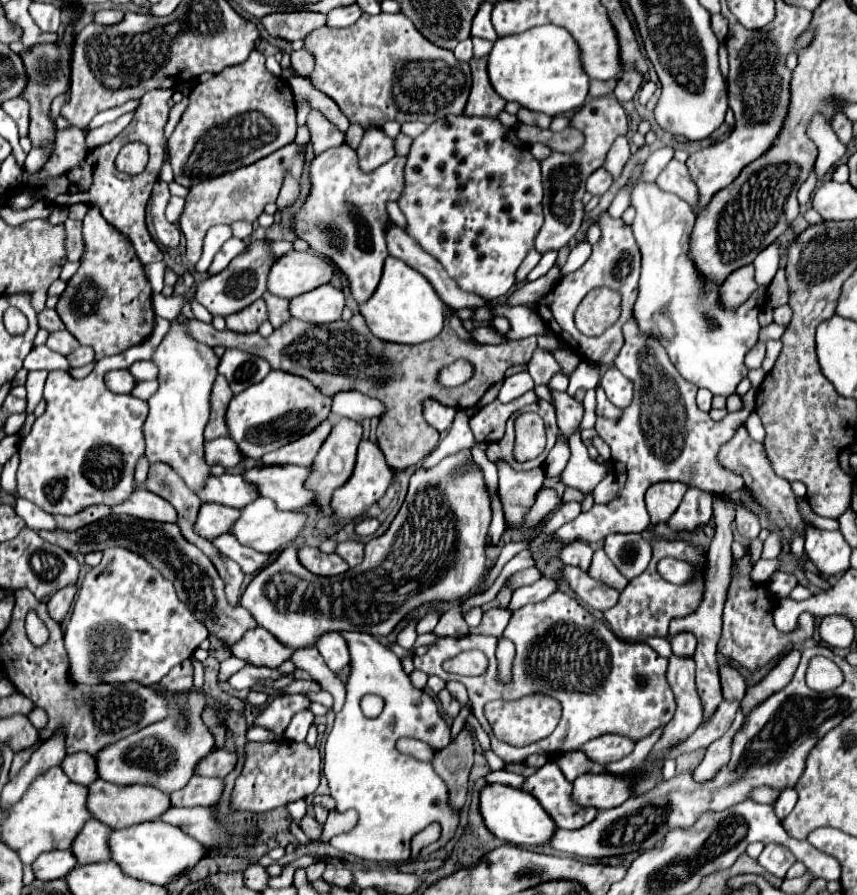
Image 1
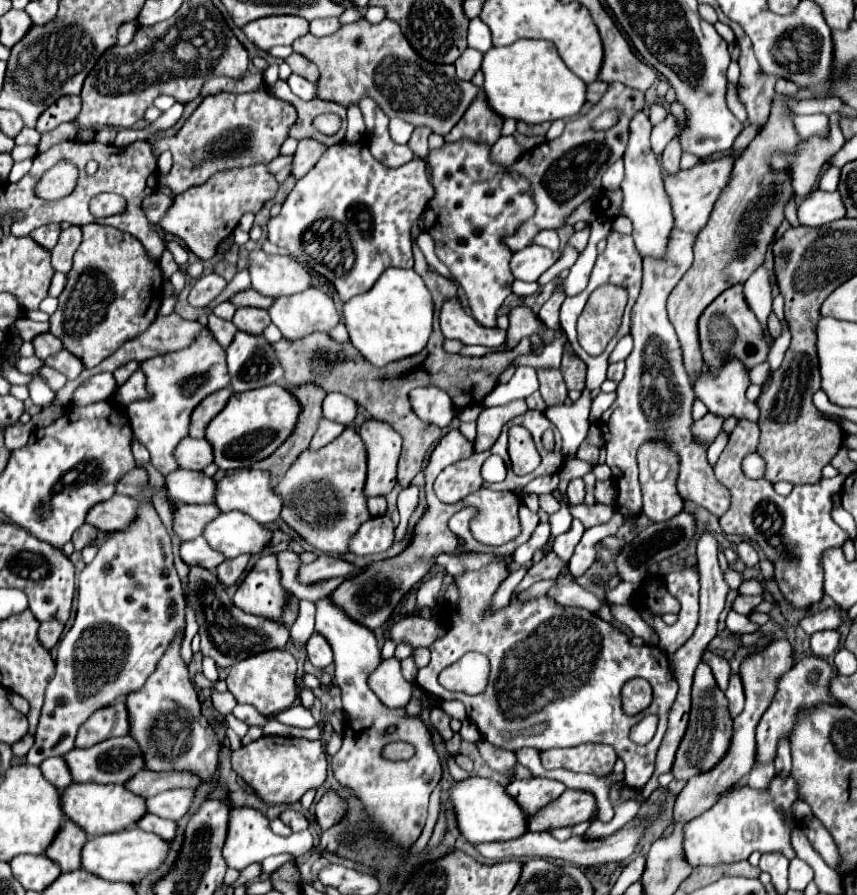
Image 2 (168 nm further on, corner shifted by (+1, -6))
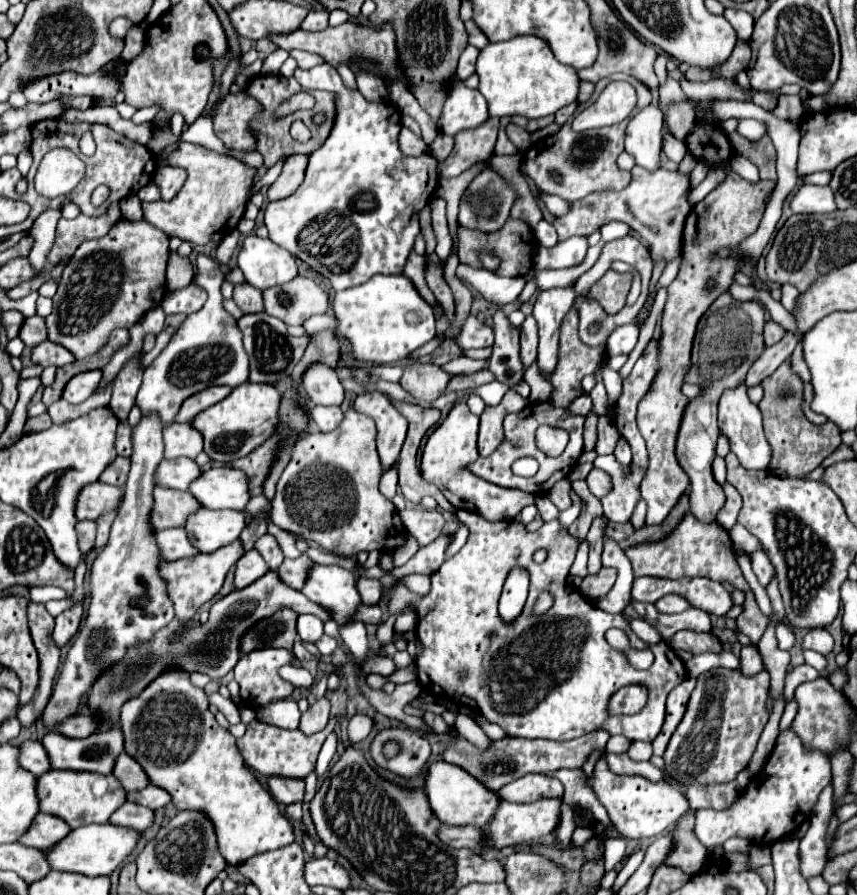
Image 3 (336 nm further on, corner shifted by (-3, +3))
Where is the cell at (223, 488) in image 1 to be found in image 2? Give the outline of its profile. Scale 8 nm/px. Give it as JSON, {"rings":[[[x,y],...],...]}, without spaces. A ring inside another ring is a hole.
{"rings":[[[178,469],[166,475],[166,491],[176,503],[212,503],[216,481],[202,471]]]}

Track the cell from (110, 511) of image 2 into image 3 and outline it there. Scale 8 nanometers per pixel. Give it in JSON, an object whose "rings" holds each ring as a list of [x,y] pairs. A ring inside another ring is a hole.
{"rings":[[[94,482],[82,488],[82,496],[78,496],[78,520],[96,520],[108,512],[120,508],[124,498],[124,490],[118,486]]]}

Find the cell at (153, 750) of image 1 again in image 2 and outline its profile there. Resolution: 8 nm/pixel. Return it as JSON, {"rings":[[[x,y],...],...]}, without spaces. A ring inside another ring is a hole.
{"rings":[[[130,735],[126,737],[114,737],[106,739],[94,747],[88,749],[70,749],[66,755],[62,755],[64,763],[70,767],[70,775],[74,783],[84,783],[84,781],[94,781],[94,783],[126,783],[134,773],[138,773],[144,765],[142,761],[142,751]]]}

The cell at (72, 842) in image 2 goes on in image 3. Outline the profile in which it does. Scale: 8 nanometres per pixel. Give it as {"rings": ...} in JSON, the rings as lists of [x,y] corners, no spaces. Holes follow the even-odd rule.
{"rings":[[[38,814],[34,826],[30,826],[26,838],[22,838],[22,844],[40,848],[40,850],[50,850],[62,838],[66,838],[70,834],[70,830],[72,828],[62,818],[58,818],[54,814]]]}

